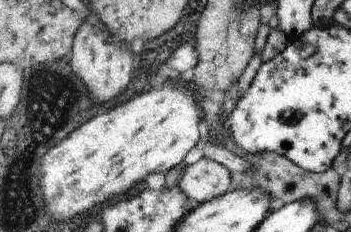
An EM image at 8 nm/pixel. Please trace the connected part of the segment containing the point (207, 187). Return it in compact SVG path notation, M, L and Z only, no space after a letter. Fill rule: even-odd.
M203 157L196 164L185 166L177 186L182 188L188 199L204 204L227 194L231 184L231 174L226 166Z

